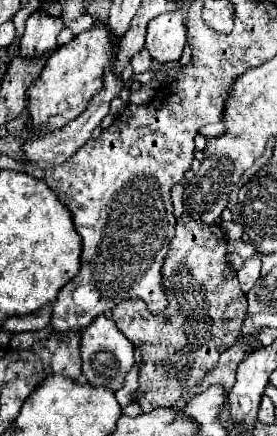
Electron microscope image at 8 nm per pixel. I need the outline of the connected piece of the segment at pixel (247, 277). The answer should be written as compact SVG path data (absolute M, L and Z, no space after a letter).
M251 257L251 259L247 259L243 265L241 265L241 269L237 269L235 273L237 273L237 279L239 279L239 283L241 283L241 289L247 293L253 285L255 285L255 281L259 279L259 269L261 269L261 259L259 257Z

